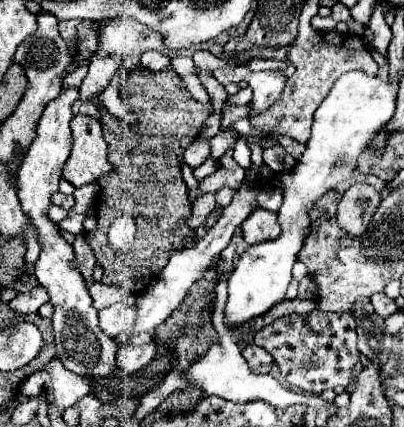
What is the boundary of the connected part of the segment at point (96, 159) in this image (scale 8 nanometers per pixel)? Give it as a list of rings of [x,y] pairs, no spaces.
[[[76,114],[70,122],[72,126],[72,152],[62,168],[62,178],[72,186],[80,188],[96,182],[100,176],[112,170],[108,162],[106,142],[102,138],[100,120],[92,116]]]

